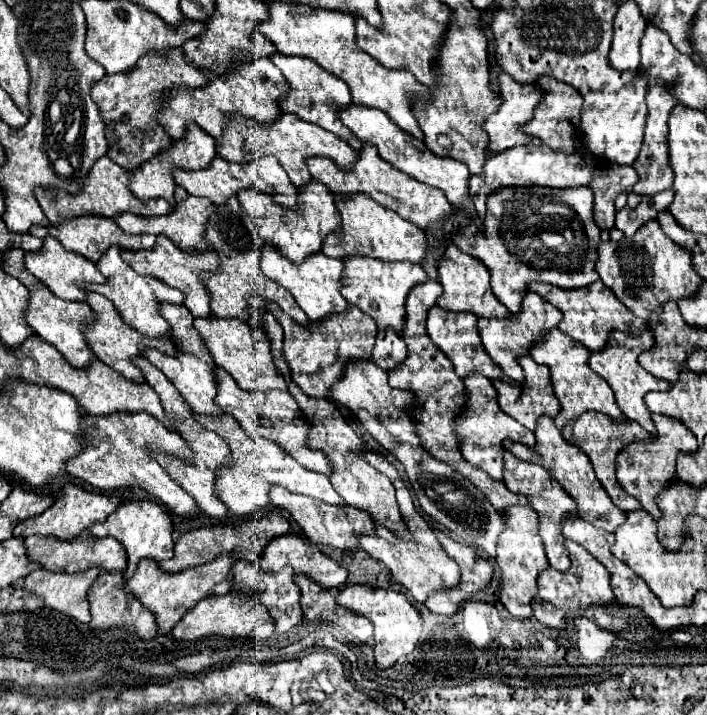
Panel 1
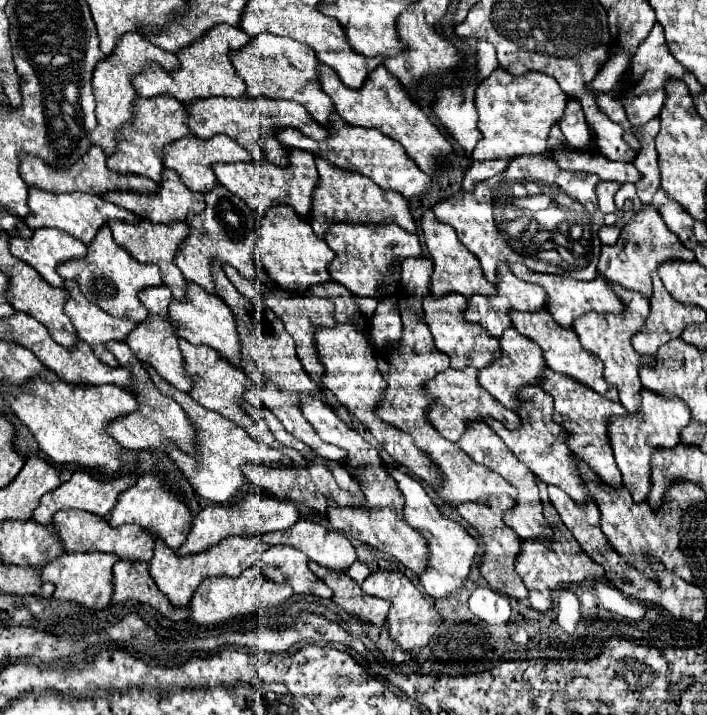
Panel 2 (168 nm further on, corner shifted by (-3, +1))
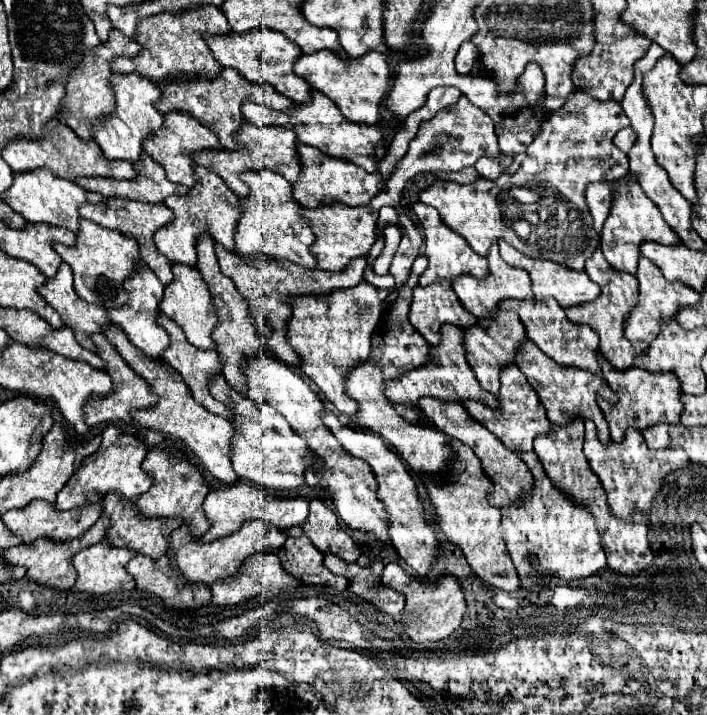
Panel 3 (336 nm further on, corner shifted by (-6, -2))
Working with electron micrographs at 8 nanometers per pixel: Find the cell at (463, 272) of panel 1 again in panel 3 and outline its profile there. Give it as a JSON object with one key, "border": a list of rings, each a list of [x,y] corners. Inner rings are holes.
{"border":[[[415,203],[413,207],[415,215],[419,217],[421,225],[423,225],[423,233],[425,233],[425,257],[429,259],[429,267],[427,271],[421,275],[419,285],[427,287],[431,283],[435,283],[435,279],[457,279],[459,275],[473,275],[477,279],[485,279],[487,277],[487,259],[479,257],[475,251],[471,251],[471,247],[467,245],[467,241],[457,235],[451,227],[447,227],[441,219],[439,213],[425,203]]]}

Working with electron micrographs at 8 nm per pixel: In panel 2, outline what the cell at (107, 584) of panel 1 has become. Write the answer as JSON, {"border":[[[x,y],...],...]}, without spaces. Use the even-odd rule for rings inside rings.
{"border":[[[118,560],[114,564],[114,598],[112,602],[138,600],[150,602],[152,608],[160,610],[170,620],[186,620],[190,616],[190,608],[176,608],[166,600],[166,596],[158,590],[156,582],[148,572],[148,562],[138,560]]]}

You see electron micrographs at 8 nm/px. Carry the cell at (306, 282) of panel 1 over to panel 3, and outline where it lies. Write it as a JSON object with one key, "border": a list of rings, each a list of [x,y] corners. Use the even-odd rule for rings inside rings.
{"border":[[[269,169],[243,173],[241,179],[249,185],[251,195],[239,199],[239,203],[243,203],[243,217],[239,219],[235,233],[237,253],[245,257],[265,255],[275,261],[287,259],[295,265],[315,269],[315,255],[311,255],[311,243],[315,243],[315,235],[307,219],[303,219],[301,215],[301,205],[295,203],[291,195],[291,183]]]}

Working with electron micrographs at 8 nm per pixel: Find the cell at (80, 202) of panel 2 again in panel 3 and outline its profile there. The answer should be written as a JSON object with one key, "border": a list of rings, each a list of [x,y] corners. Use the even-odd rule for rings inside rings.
{"border":[[[37,169],[31,173],[15,173],[15,183],[5,195],[1,195],[5,203],[11,205],[17,213],[21,213],[29,223],[47,223],[55,227],[65,227],[73,233],[79,231],[79,205],[83,203],[105,203],[105,199],[97,193],[81,189],[77,183],[55,177],[47,169]]]}

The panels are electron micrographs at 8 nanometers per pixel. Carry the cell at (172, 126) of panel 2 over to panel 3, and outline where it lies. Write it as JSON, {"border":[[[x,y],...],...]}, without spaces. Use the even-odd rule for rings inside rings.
{"border":[[[115,73],[115,77],[111,77],[111,83],[117,97],[117,105],[113,109],[113,115],[105,123],[99,123],[93,129],[93,139],[103,149],[105,159],[109,161],[121,159],[121,161],[137,163],[143,153],[143,141],[151,137],[155,131],[159,131],[165,123],[165,117],[155,107],[155,103],[161,99],[161,89],[149,79],[143,79],[139,75]]]}

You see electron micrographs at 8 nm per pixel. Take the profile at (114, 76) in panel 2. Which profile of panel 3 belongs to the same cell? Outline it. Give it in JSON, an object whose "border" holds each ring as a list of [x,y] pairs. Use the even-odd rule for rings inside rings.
{"border":[[[113,29],[109,41],[101,47],[87,51],[83,65],[67,79],[67,95],[63,99],[63,121],[69,125],[81,139],[89,141],[93,137],[93,125],[107,119],[115,107],[115,93],[111,87],[111,61],[113,57],[135,57],[141,53],[141,45],[131,37],[123,35],[119,29]]]}

